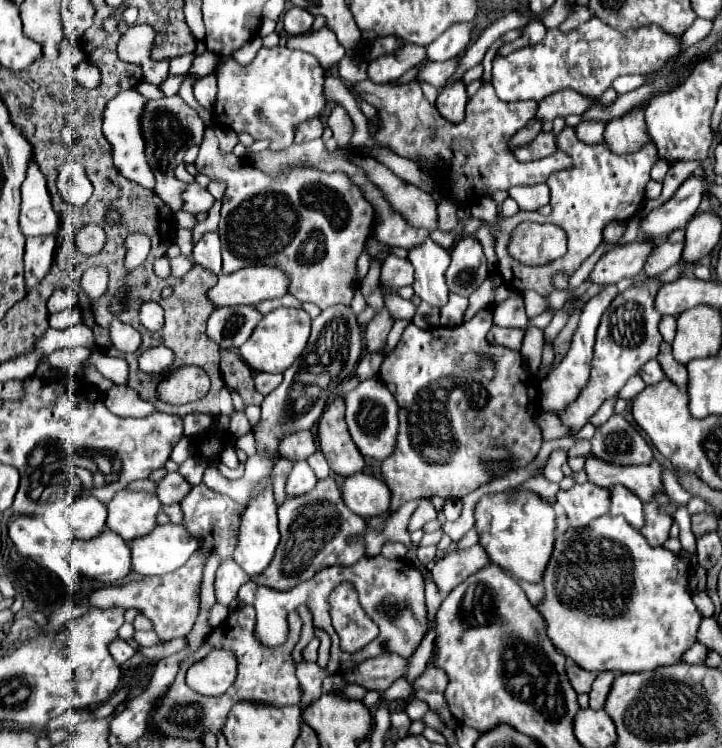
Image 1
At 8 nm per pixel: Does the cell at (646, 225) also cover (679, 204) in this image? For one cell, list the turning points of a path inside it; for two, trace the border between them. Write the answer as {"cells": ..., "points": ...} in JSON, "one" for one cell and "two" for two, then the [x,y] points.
{"cells":"one","points":[[665,221]]}

